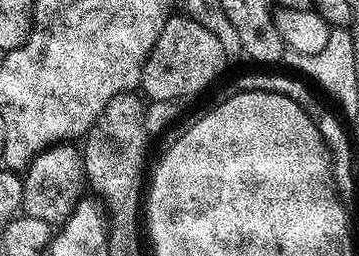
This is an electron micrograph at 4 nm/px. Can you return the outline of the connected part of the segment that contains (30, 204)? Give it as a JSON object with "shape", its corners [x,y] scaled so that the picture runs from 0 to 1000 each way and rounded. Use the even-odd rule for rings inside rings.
{"shape":[[[167,563],[125,578],[75,648],[61,699],[61,832],[103,859],[125,859],[148,891],[162,887],[198,840],[203,813],[214,813],[223,773],[237,758],[242,676],[228,582],[209,563]]]}

